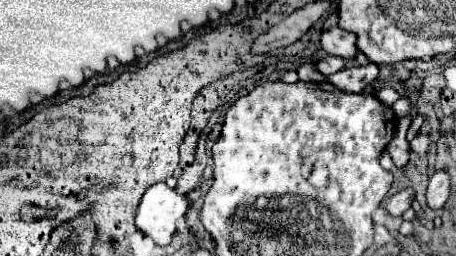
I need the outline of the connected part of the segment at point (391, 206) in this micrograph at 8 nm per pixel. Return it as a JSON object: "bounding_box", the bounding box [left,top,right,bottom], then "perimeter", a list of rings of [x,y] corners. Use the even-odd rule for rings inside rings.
{"bounding_box":[385,189,415,217],"perimeter":[[[403,189],[403,191],[395,193],[393,197],[389,197],[389,201],[385,203],[385,207],[389,209],[391,215],[399,217],[399,215],[403,215],[403,213],[411,207],[413,199],[415,199],[415,197],[413,197],[413,189]]]}

